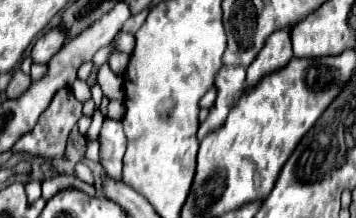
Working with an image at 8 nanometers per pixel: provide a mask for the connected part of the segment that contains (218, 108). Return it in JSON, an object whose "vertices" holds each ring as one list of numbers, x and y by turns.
{"vertices":[[223,65,215,75,215,87,217,87,217,99,215,99,215,105,209,109,207,119,199,127,199,141,209,131,217,129,225,121,225,115,229,113,229,107,243,93,243,89,245,89,245,69,239,67,239,65,235,65,235,67]]}

